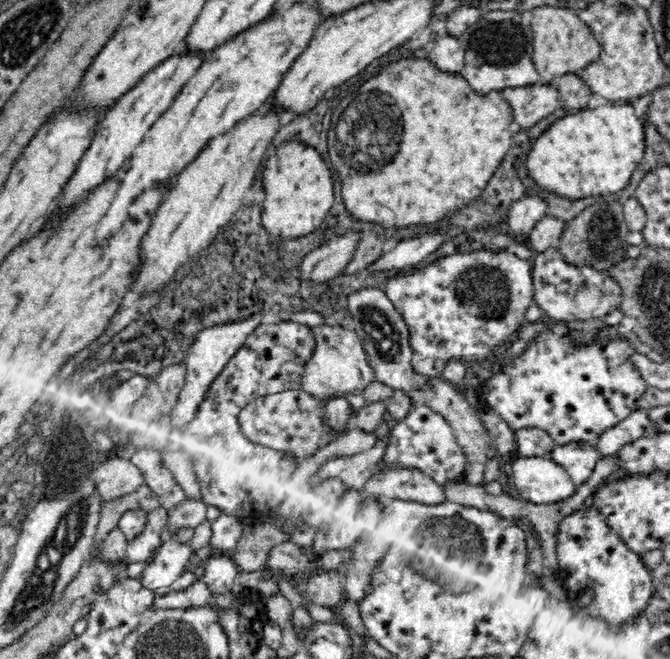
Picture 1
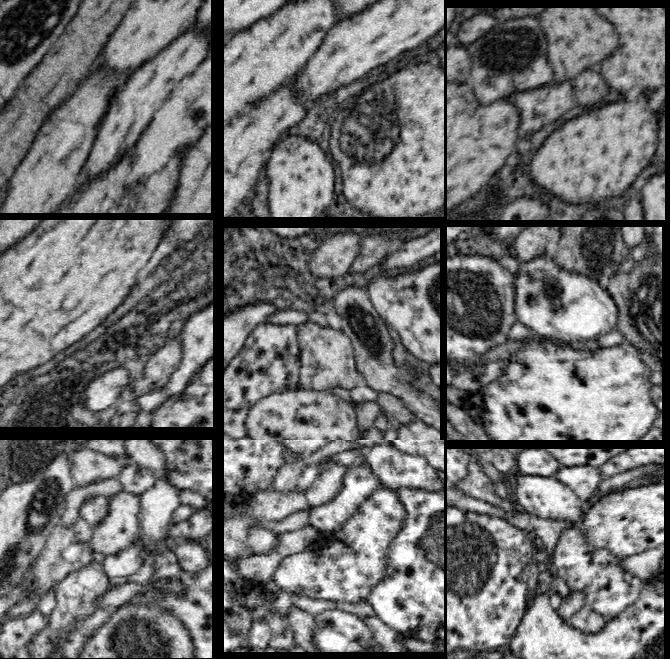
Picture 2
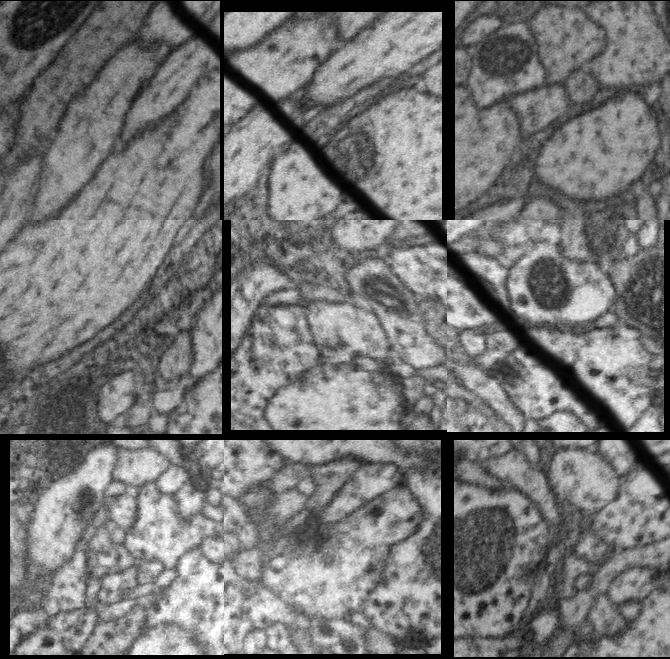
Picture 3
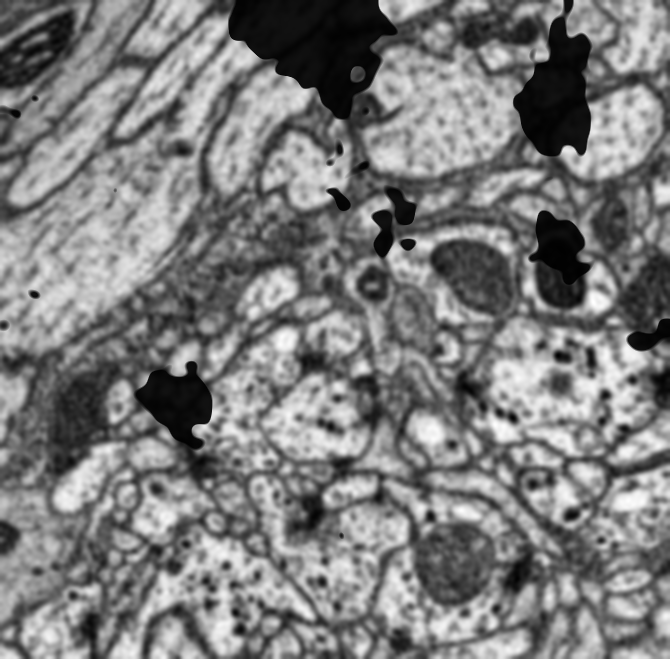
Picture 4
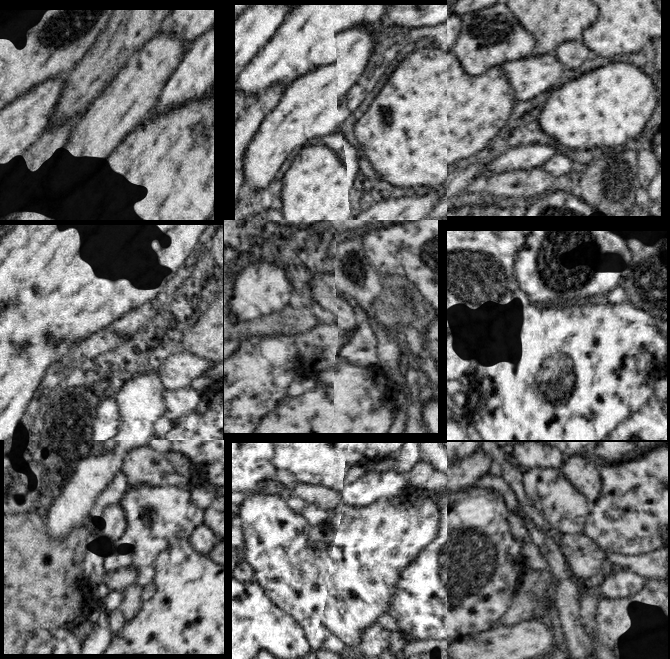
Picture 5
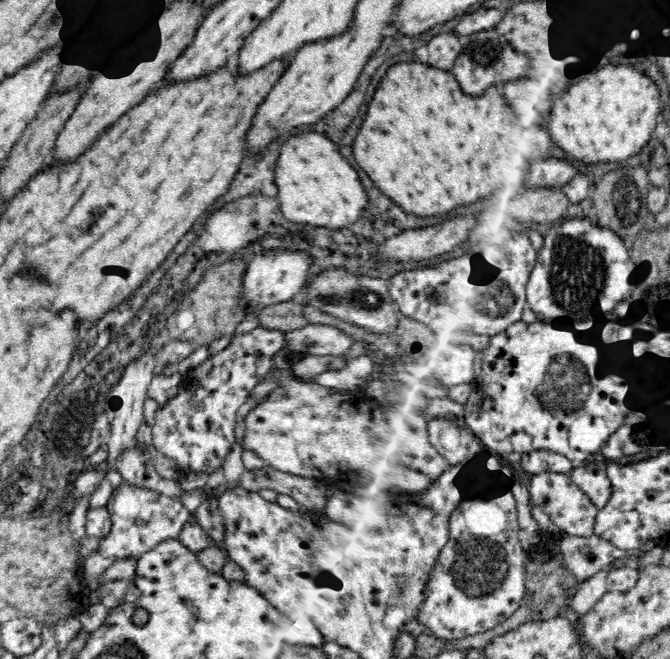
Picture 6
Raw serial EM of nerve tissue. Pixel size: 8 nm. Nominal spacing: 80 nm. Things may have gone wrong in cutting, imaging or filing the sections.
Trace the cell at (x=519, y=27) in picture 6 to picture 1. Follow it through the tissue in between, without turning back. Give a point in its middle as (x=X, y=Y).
(x=563, y=44)

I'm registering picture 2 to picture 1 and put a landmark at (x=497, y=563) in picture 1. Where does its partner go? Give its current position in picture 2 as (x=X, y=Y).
(x=505, y=565)

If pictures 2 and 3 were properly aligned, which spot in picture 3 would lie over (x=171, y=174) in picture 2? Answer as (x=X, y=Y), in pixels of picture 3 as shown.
(x=186, y=168)

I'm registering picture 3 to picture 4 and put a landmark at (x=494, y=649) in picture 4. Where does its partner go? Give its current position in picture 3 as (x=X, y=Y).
(x=509, y=643)

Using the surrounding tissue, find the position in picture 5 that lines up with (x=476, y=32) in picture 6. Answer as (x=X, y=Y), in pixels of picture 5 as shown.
(x=480, y=7)

